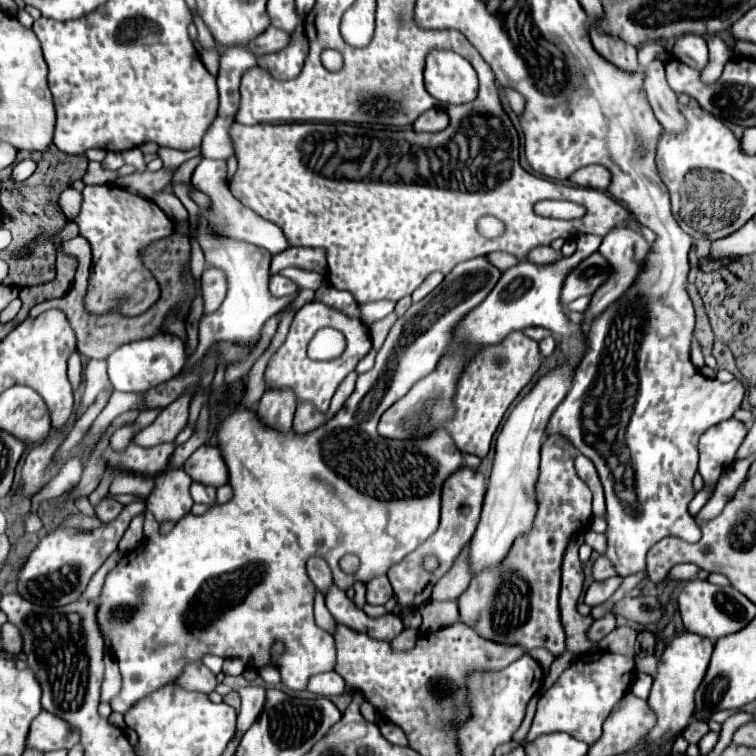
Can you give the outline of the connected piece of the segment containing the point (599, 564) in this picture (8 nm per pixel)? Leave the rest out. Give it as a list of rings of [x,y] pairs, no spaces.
[[[601,555],[595,561],[595,565],[593,565],[593,577],[595,577],[595,581],[605,581],[605,579],[609,579],[613,575],[617,575],[617,571],[613,569],[613,565],[609,565],[609,559],[605,555]]]

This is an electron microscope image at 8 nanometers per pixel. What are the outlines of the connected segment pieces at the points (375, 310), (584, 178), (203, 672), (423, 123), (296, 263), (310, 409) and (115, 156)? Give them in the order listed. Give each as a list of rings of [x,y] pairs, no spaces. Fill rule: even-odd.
[[[375,301],[369,305],[359,305],[361,311],[361,321],[365,325],[371,325],[383,317],[387,317],[395,309],[395,301]]]
[[[589,165],[589,167],[581,167],[577,169],[571,177],[571,183],[579,185],[579,187],[593,187],[593,189],[607,189],[611,175],[605,167],[601,165]]]
[[[201,661],[187,663],[183,669],[183,677],[179,677],[177,681],[181,683],[181,687],[184,689],[204,693],[212,693],[219,685],[217,677]]]
[[[429,109],[425,115],[421,115],[415,123],[415,131],[443,131],[449,125],[449,117],[443,109]]]
[[[289,247],[285,253],[273,255],[271,261],[271,275],[285,267],[299,267],[305,271],[315,271],[325,275],[325,263],[327,263],[327,253],[325,249],[313,249],[313,247]]]
[[[303,401],[297,405],[295,419],[293,419],[293,431],[297,433],[309,433],[317,429],[321,423],[325,423],[325,415],[315,409],[311,401]]]
[[[109,151],[101,165],[103,165],[103,169],[111,169],[111,171],[115,171],[115,169],[119,169],[121,165],[125,165],[125,161],[123,161],[121,153],[113,153],[113,151]]]

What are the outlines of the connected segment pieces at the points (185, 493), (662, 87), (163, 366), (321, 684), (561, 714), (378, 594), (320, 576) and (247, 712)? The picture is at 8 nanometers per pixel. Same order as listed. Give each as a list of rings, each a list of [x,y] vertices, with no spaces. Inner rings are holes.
[[[167,469],[155,477],[155,487],[147,497],[147,509],[161,521],[179,521],[191,511],[191,477],[183,469]]]
[[[651,61],[645,77],[645,93],[653,107],[657,121],[667,133],[681,133],[685,129],[685,117],[681,117],[681,105],[677,93],[669,89],[665,79],[665,67],[661,61]]]
[[[159,333],[149,339],[139,339],[115,349],[109,359],[109,381],[117,391],[147,391],[159,383],[175,377],[185,366],[186,354],[183,339],[169,333]]]
[[[329,671],[329,673],[317,673],[309,679],[307,689],[311,693],[323,695],[323,697],[331,697],[331,695],[341,695],[345,691],[345,681],[339,673]]]
[[[597,651],[577,657],[561,673],[555,685],[539,697],[527,741],[533,741],[541,733],[563,731],[579,741],[585,741],[587,745],[593,745],[601,737],[603,721],[629,689],[633,673],[635,673],[635,663],[631,657],[625,655]]]
[[[381,575],[367,583],[367,603],[369,605],[385,605],[393,597],[393,587],[387,575]]]
[[[311,557],[311,559],[307,561],[307,573],[309,573],[309,579],[315,583],[315,587],[317,587],[323,595],[327,595],[327,589],[329,589],[331,583],[333,583],[329,565],[327,565],[323,559],[319,559],[319,557]]]
[[[257,685],[241,687],[239,695],[241,695],[241,711],[237,715],[237,735],[241,737],[263,709],[265,687],[257,687]]]

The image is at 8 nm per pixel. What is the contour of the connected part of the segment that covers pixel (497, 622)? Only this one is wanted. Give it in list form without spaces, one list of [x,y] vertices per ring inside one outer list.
[[[547,437],[541,447],[541,465],[539,465],[539,479],[535,485],[537,493],[537,519],[533,521],[533,529],[523,533],[513,541],[513,549],[509,549],[509,557],[501,561],[501,569],[493,569],[493,573],[477,573],[471,579],[469,587],[459,597],[459,615],[461,619],[471,625],[481,637],[509,643],[509,645],[523,645],[527,651],[533,647],[547,647],[553,655],[565,651],[565,631],[559,617],[559,585],[561,585],[561,561],[565,549],[569,545],[569,537],[573,533],[587,531],[591,523],[591,491],[575,473],[575,457],[579,451],[565,441],[565,437]]]

